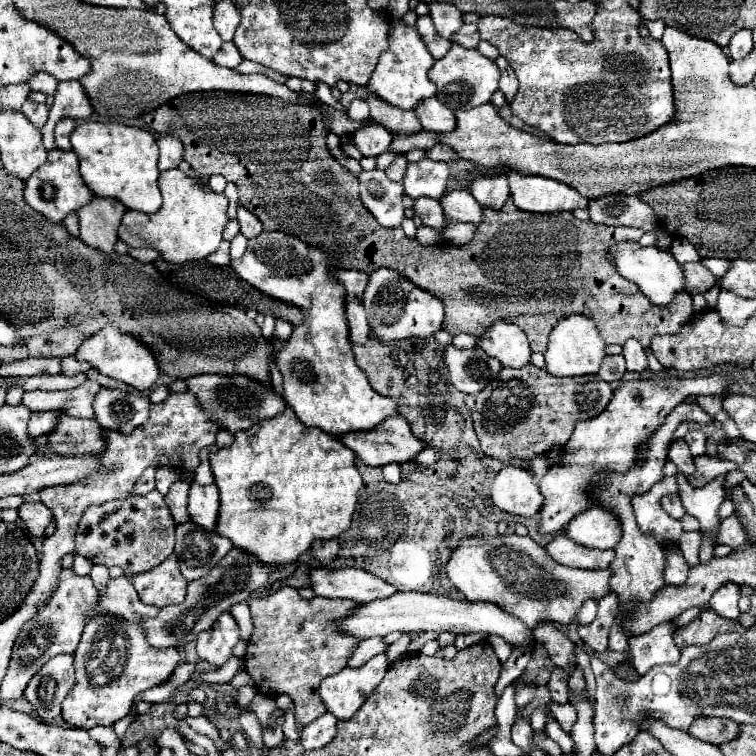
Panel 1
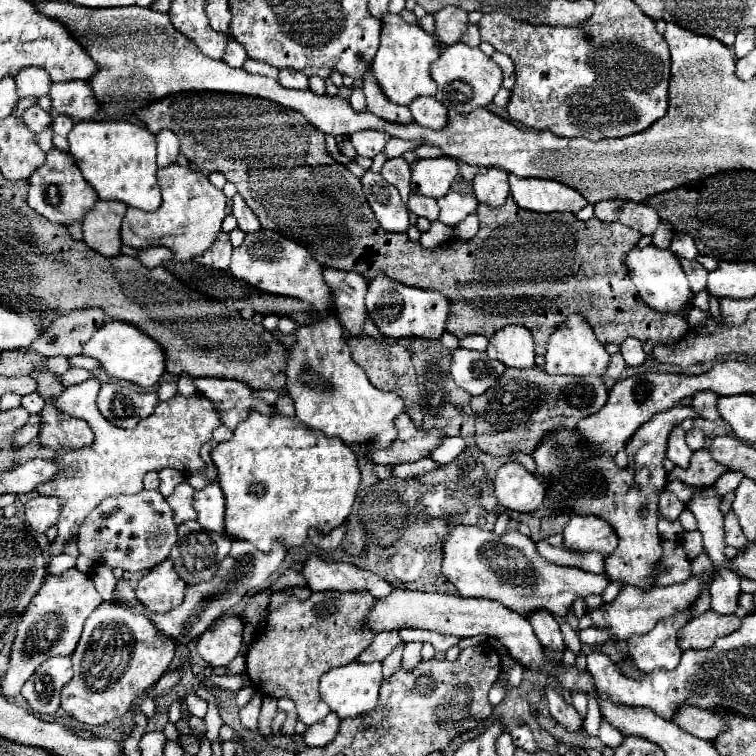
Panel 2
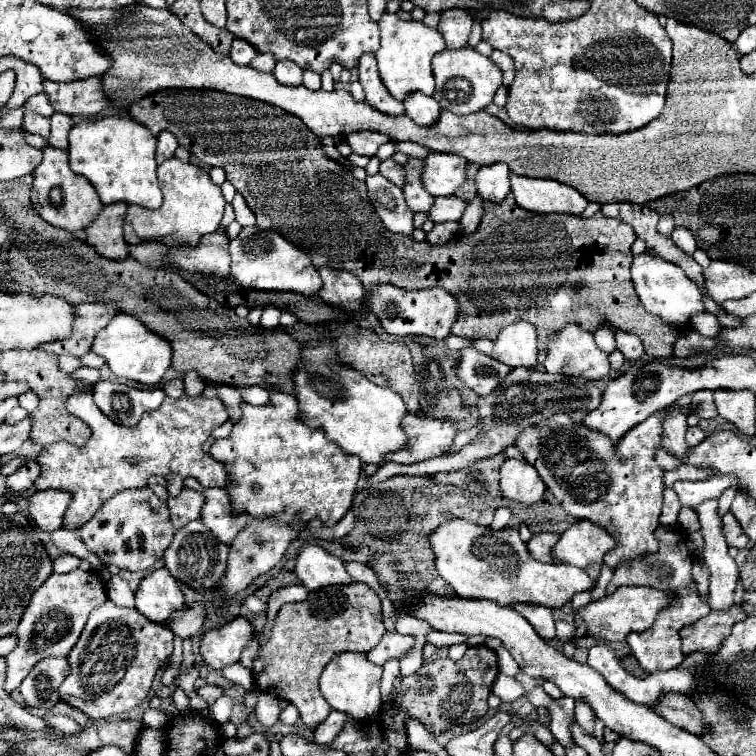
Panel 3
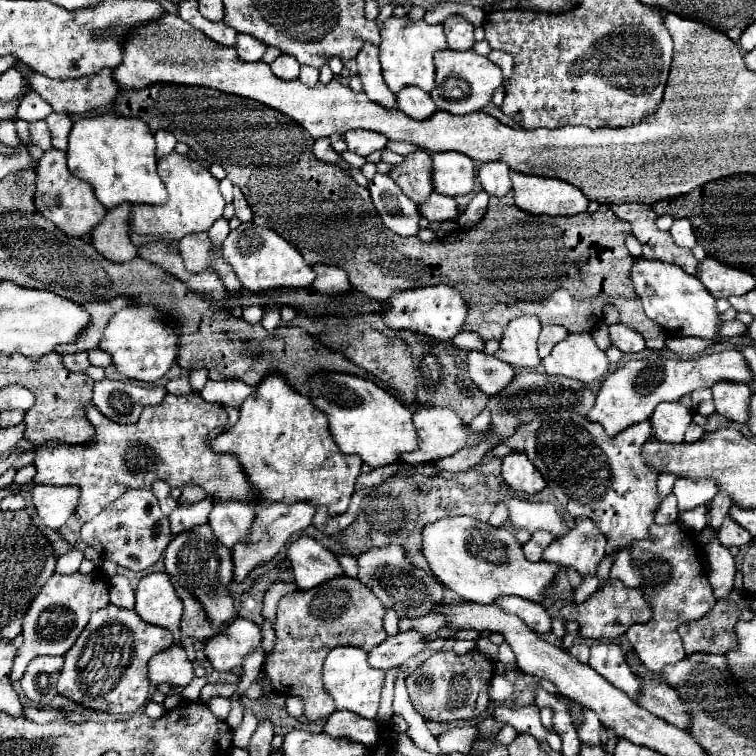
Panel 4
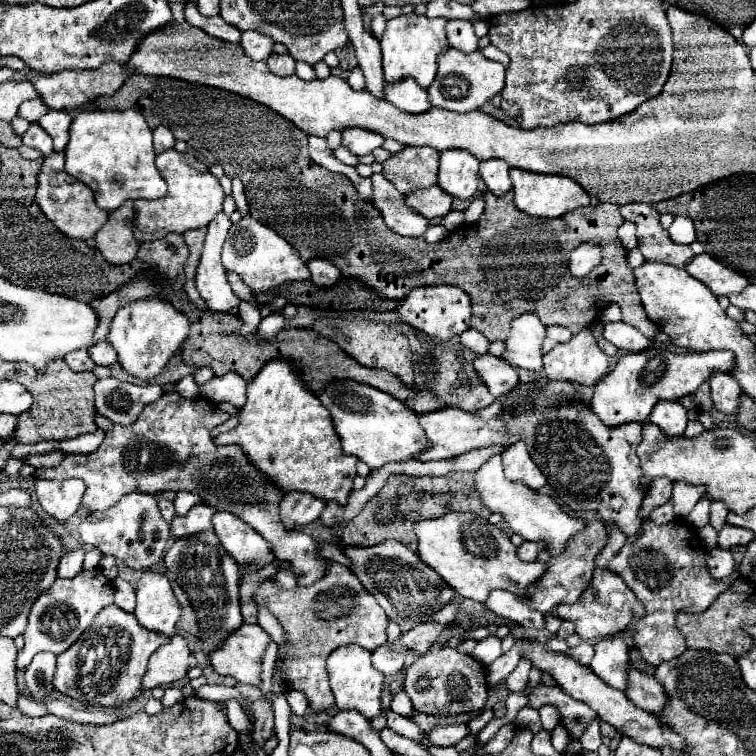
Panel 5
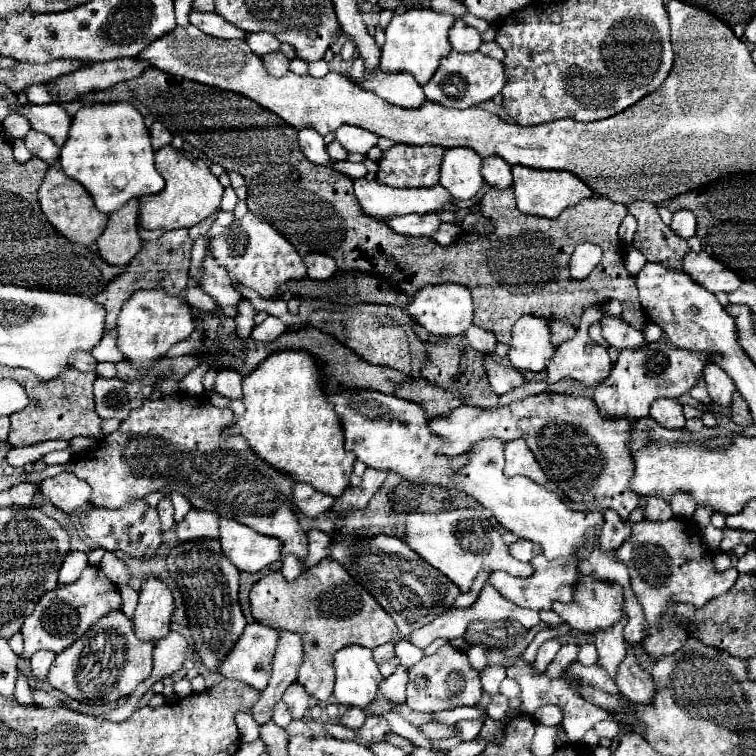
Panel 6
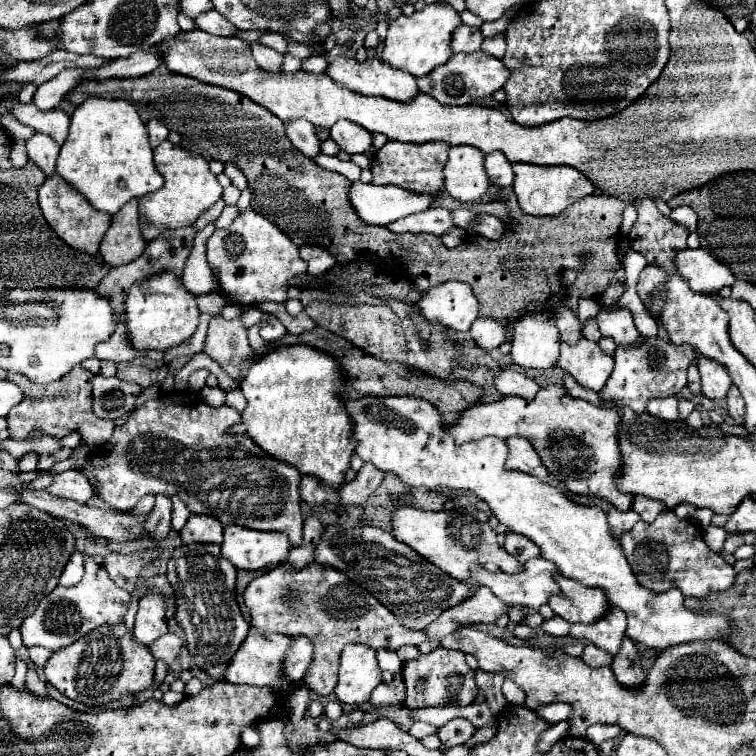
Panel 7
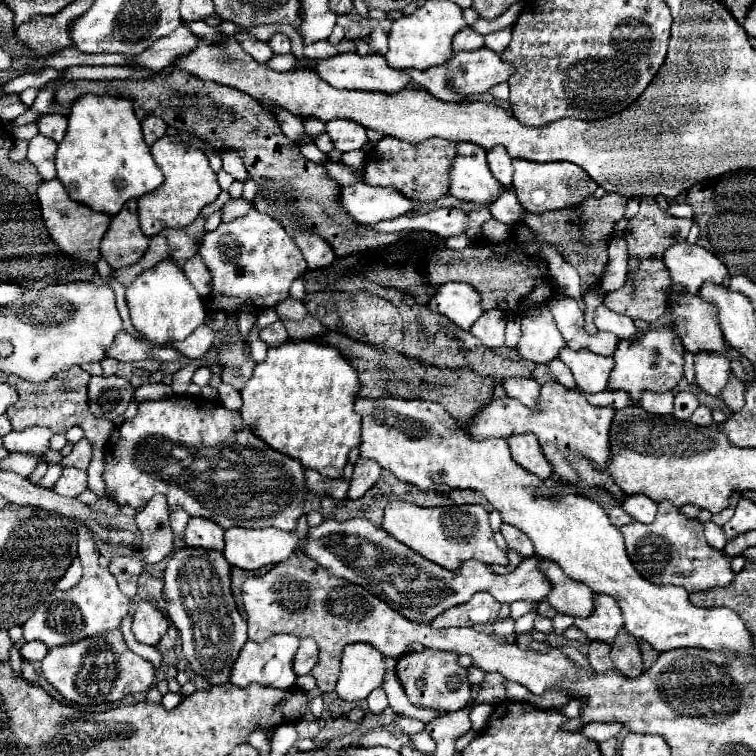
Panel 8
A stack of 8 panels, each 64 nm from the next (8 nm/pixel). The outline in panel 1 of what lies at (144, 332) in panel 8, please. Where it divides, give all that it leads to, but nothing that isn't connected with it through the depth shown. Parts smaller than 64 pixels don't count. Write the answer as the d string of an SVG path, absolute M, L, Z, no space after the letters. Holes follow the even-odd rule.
M106 326L96 336L86 338L86 342L82 342L82 346L78 346L74 356L76 356L76 360L90 362L92 368L96 368L100 374L106 374L114 380L120 380L120 382L136 388L138 392L148 392L160 374L150 348L144 346L142 342L138 342L136 338L122 334L114 326Z

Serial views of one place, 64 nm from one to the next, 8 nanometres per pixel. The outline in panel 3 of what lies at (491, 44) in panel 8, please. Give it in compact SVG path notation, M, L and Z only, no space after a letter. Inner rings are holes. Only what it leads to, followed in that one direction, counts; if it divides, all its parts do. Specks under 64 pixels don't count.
M492 52L492 56L490 56L498 66L500 66L500 70L504 72L504 86L510 86L512 84L512 80L514 80L514 62L512 62L512 58L508 56L508 54L504 54L504 52Z

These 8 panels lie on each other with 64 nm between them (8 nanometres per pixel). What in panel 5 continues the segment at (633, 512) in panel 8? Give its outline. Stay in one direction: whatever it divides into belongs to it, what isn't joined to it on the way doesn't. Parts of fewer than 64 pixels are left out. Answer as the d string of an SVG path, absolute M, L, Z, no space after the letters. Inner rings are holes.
M666 502L664 506L658 506L652 510L650 514L650 520L656 522L656 524L666 524L666 522L672 522L674 520L674 508L672 508L672 502Z

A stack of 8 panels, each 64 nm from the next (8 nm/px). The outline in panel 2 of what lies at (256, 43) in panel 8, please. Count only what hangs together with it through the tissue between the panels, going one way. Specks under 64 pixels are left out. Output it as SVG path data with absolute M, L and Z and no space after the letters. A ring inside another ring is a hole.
M282 70L278 82L280 82L282 86L286 86L286 88L296 88L296 90L306 90L306 88L310 88L310 86L308 86L308 78L306 78L304 74L296 72L296 70Z

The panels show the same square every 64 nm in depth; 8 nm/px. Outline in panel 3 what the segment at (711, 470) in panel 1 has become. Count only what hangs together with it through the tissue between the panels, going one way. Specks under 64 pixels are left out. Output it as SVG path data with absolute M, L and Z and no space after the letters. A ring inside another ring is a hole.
M682 464L678 470L674 470L676 480L706 480L714 474L710 474L710 470L700 470L698 466L686 466Z

